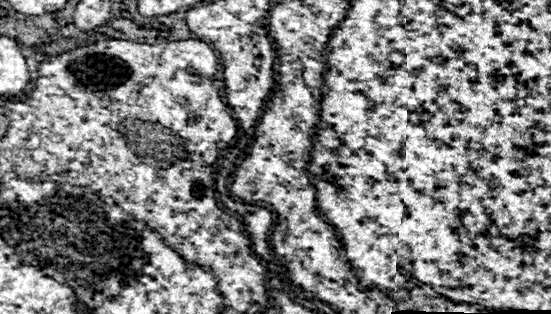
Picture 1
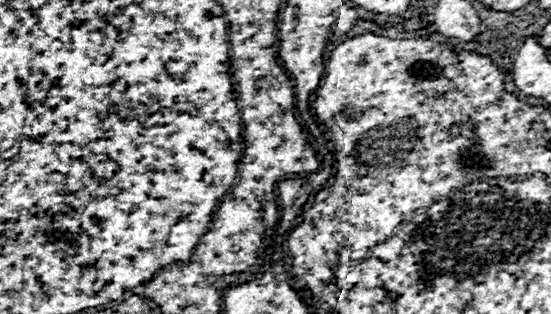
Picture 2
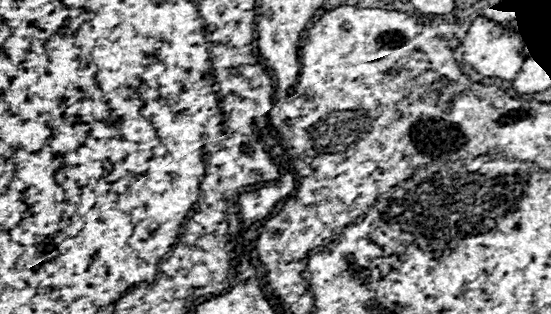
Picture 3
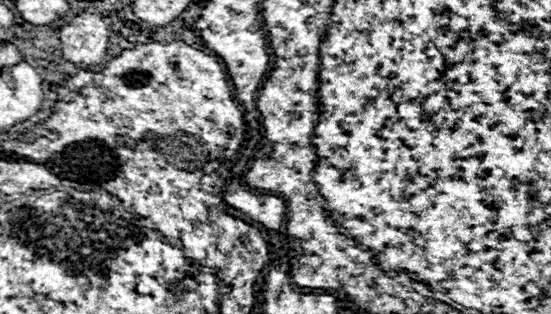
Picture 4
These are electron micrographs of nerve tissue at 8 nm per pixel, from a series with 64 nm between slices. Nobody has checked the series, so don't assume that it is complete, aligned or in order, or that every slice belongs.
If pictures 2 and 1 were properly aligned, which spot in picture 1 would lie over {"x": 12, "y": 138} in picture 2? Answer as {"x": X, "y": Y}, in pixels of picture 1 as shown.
{"x": 540, "y": 133}

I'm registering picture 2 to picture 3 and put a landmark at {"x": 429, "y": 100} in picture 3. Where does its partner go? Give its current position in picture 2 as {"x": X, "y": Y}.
{"x": 469, "y": 124}

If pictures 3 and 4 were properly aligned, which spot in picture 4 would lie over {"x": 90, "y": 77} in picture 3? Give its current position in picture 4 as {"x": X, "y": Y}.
{"x": 439, "y": 67}

